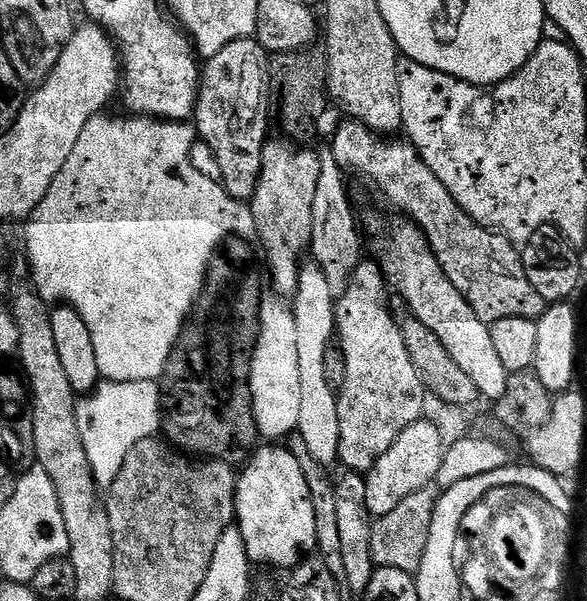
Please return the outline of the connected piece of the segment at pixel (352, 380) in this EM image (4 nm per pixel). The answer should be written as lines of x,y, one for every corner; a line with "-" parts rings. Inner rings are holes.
363,259
358,264
348,282
348,286
340,293
334,309
336,340
346,359
346,377
344,386
337,389
338,409
340,410
340,450
338,458
341,467
347,472
372,470
384,454
388,454
388,446
408,430
416,421
423,419
428,401
426,387
422,385
416,366
412,366
412,358
408,358
408,346
404,346
404,334
400,334
400,326
394,320
388,303
388,285
382,274
379,263
373,259

